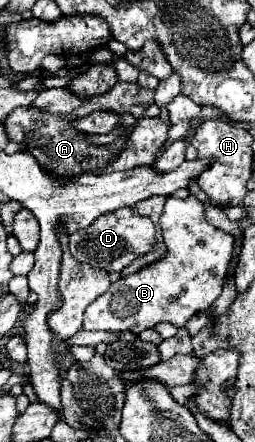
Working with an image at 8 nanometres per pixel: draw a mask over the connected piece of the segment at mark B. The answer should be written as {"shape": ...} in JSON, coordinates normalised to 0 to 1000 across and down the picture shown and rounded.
{"shape":[[[659,446],[643,477],[627,486],[627,514],[643,532],[643,550],[659,559],[659,577],[588,604],[565,604],[424,649],[416,663],[400,663],[361,690],[345,690],[329,708],[329,744],[337,749],[525,749],[549,753],[565,744],[596,744],[612,731],[659,726],[690,740],[722,740],[745,717],[769,708],[808,704],[847,672],[863,667],[863,640],[894,624],[898,595],[914,575],[922,538],[894,527],[871,527],[839,509],[824,509],[800,495],[800,464],[769,446]]]}

